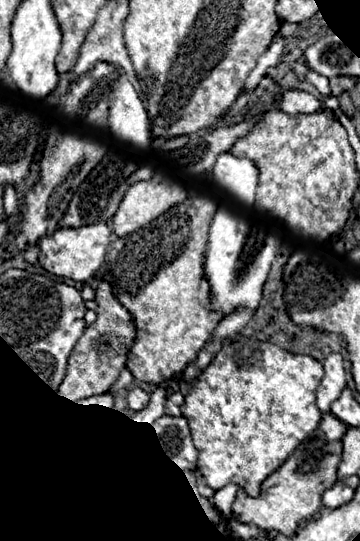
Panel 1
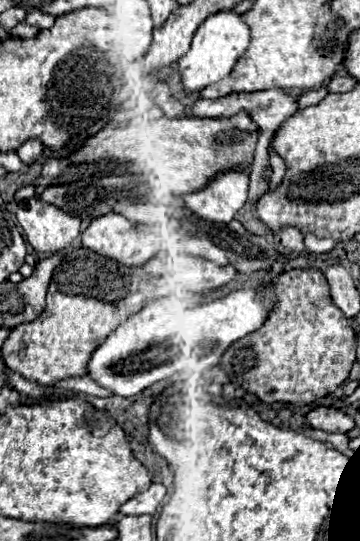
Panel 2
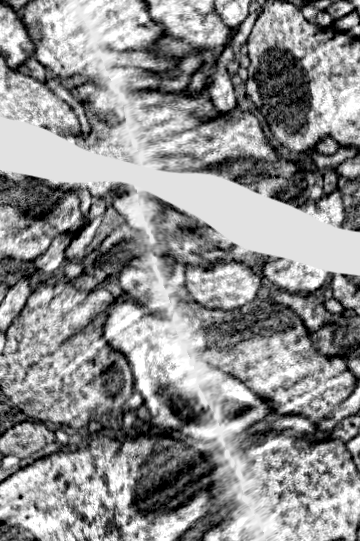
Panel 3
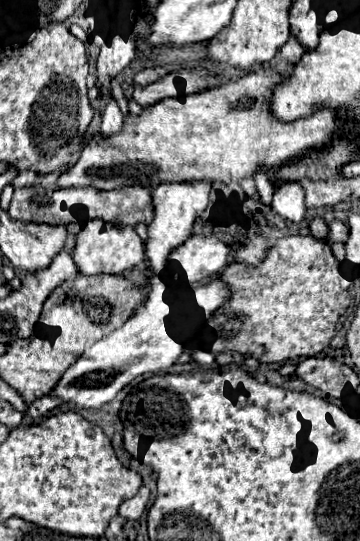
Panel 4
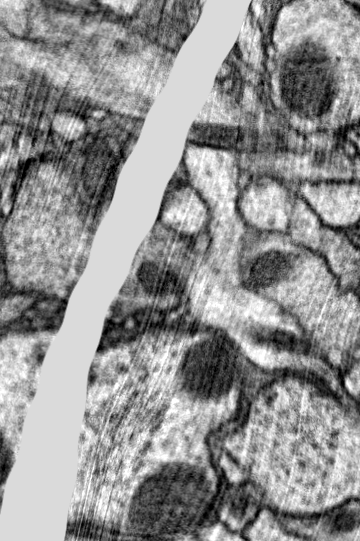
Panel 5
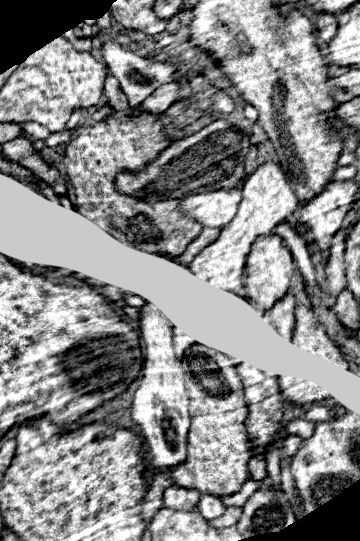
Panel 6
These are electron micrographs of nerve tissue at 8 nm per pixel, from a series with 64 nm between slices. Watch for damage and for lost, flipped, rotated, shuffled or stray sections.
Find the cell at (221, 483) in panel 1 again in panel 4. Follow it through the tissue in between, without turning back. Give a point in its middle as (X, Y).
(63, 473)

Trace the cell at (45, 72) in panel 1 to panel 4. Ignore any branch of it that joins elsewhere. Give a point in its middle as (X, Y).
(204, 0)

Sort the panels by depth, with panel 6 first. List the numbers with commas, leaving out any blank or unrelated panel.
6, 5, 4, 3, 2, 1

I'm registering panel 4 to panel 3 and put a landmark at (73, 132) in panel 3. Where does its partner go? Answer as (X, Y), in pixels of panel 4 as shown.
(271, 123)

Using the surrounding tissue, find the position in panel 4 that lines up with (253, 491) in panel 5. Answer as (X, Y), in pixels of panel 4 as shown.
(117, 524)

